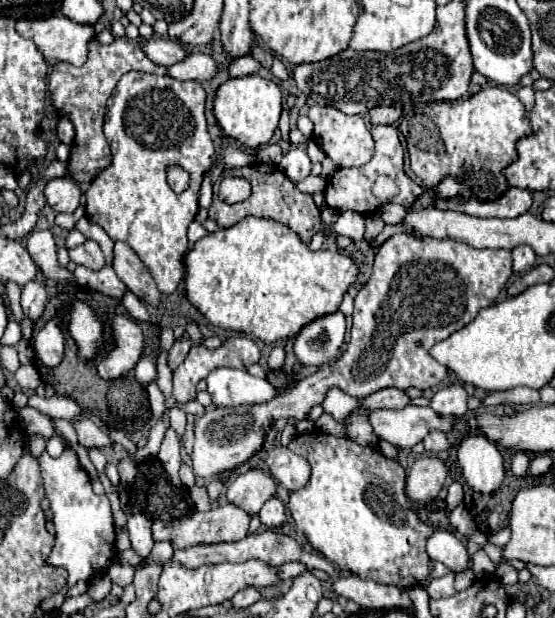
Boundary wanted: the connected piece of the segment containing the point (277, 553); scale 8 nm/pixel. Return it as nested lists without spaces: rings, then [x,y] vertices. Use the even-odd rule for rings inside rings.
[[[272,529],[248,535],[248,537],[240,539],[240,541],[228,541],[228,543],[216,543],[216,545],[202,545],[200,543],[200,545],[192,545],[192,547],[186,547],[186,549],[176,549],[174,559],[178,559],[180,563],[184,563],[184,565],[188,565],[192,569],[196,569],[200,565],[216,565],[216,563],[244,563],[248,559],[260,559],[260,561],[264,561],[268,565],[282,565],[282,563],[288,563],[288,561],[298,561],[298,563],[304,563],[310,569],[322,569],[330,577],[336,575],[334,565],[330,561],[326,561],[320,555],[306,553],[296,539],[284,535],[282,531],[272,531]]]

